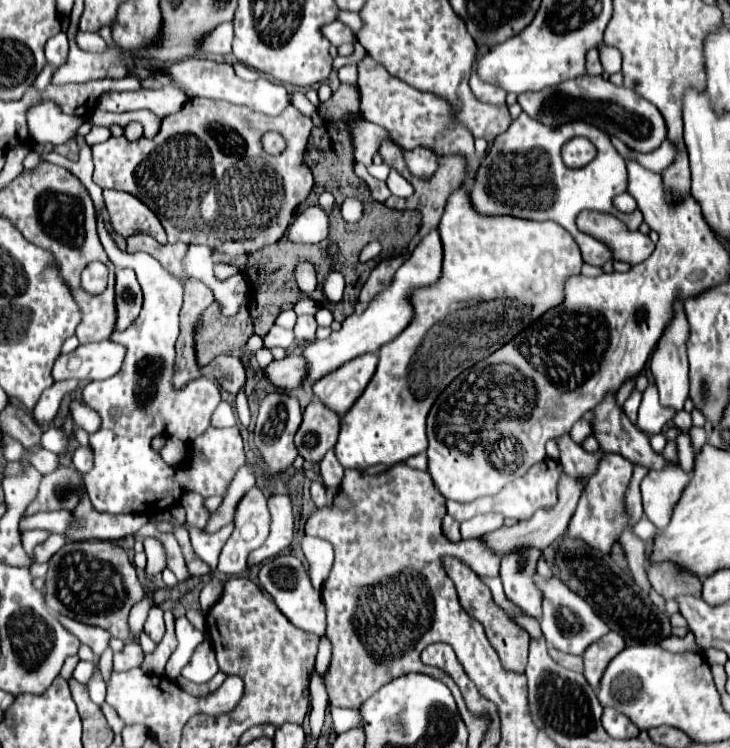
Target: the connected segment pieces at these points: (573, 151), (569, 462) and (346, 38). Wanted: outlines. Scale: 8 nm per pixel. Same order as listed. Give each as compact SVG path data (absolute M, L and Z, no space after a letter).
M575 137L571 141L567 141L561 149L561 157L563 157L563 163L569 167L569 169L581 169L585 167L593 157L597 155L595 147L589 143L589 139L585 137Z
M563 435L561 439L557 439L557 443L559 443L559 451L561 451L559 461L565 469L565 475L569 475L573 479L581 479L581 481L591 479L599 467L599 461L603 459L605 451L599 449L595 453L587 453L581 445L573 443L569 439L569 435Z
M333 21L333 23L325 25L325 27L323 27L323 35L325 35L335 47L339 47L341 43L355 43L353 31L351 31L347 25L343 25L341 21Z

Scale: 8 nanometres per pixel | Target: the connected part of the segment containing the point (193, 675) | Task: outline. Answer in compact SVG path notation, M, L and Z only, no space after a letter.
M203 641L193 653L189 665L181 669L181 675L193 683L207 683L217 671L219 667L217 667L215 651L209 641Z

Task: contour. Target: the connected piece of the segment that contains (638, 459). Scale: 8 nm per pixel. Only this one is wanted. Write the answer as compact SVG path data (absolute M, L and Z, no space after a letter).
M615 397L605 399L605 403L597 407L593 429L599 445L607 453L619 453L631 463L641 465L649 471L665 469L665 457L651 449L649 437L637 431L637 427L627 419L627 415L615 405Z

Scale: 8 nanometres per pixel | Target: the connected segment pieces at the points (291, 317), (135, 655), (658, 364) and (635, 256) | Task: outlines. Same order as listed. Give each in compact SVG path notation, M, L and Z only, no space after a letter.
M293 309L285 310L279 314L275 320L275 324L286 329L293 329L296 323L296 313Z
M127 643L119 653L113 655L113 669L115 671L129 671L141 665L141 647L139 643Z
M685 311L677 315L673 327L665 331L661 343L651 357L651 371L659 389L659 399L663 407L675 411L683 409L689 393L689 365L685 355L685 339L689 337L689 325Z
M581 211L577 215L577 227L609 245L615 253L615 259L629 265L645 261L655 251L655 243L647 235L641 231L627 231L627 227L611 213Z

